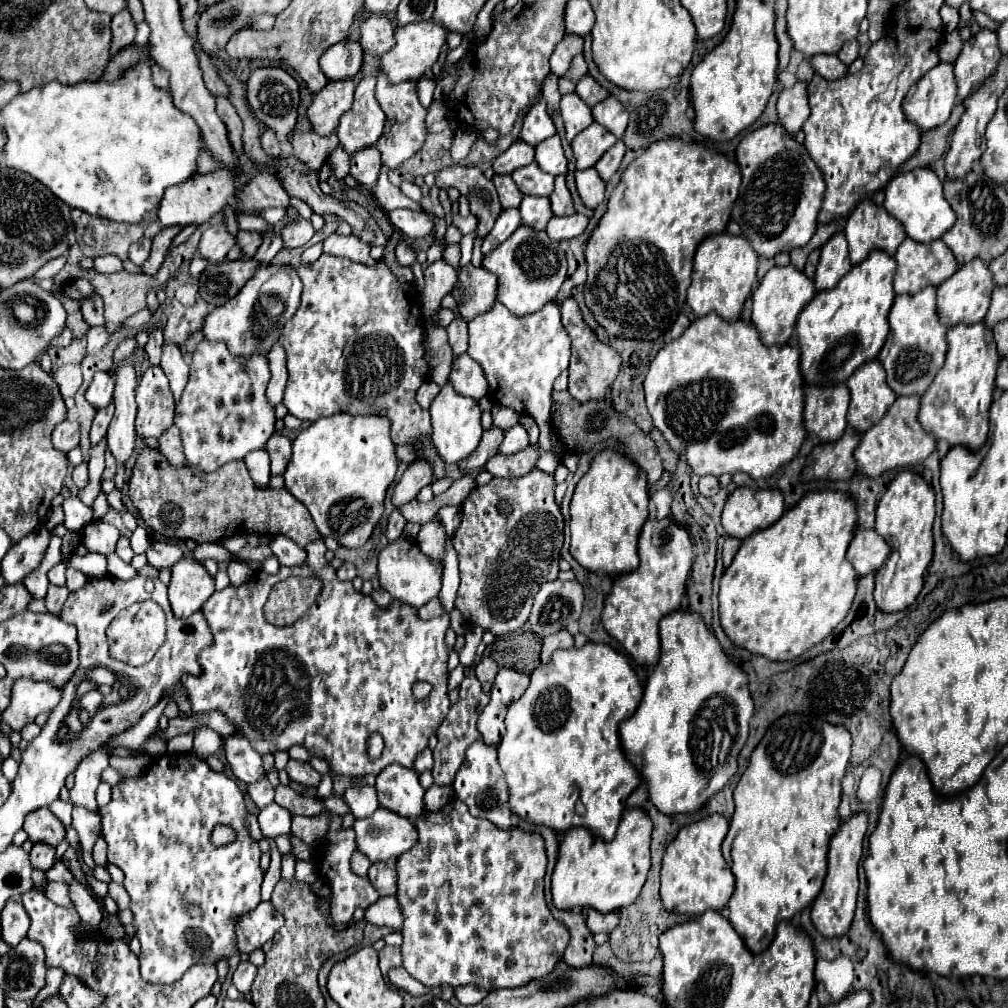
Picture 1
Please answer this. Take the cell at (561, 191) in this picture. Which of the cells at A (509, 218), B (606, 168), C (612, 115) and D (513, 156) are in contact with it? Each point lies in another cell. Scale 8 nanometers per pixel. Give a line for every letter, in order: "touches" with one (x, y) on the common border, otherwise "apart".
A: apart
B: apart
C: apart
D: apart

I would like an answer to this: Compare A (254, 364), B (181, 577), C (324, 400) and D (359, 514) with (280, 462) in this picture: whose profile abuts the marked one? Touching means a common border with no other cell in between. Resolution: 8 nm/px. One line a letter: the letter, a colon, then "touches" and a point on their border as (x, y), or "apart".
A: touches (268, 440)
B: apart
C: apart
D: touches (289, 458)

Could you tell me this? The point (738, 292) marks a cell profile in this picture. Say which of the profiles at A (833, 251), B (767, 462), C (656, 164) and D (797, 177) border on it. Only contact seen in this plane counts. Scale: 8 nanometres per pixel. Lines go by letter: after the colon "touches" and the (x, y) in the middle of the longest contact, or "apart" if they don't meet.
A: apart
B: touches (720, 316)
C: touches (692, 262)
D: touches (750, 244)

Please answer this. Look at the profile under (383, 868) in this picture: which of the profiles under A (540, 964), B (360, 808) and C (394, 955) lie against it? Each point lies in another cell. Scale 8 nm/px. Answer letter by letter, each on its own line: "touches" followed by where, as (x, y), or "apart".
A: touches (396, 876)
B: apart
C: apart

